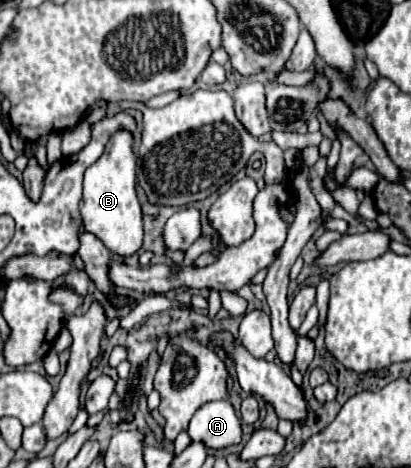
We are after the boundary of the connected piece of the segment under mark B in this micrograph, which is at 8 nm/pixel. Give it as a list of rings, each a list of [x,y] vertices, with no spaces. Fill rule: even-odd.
[[[118,131],[108,141],[104,155],[86,169],[80,205],[84,229],[120,257],[130,257],[142,247],[142,211],[136,193],[136,155],[132,147],[134,137],[126,131]]]

